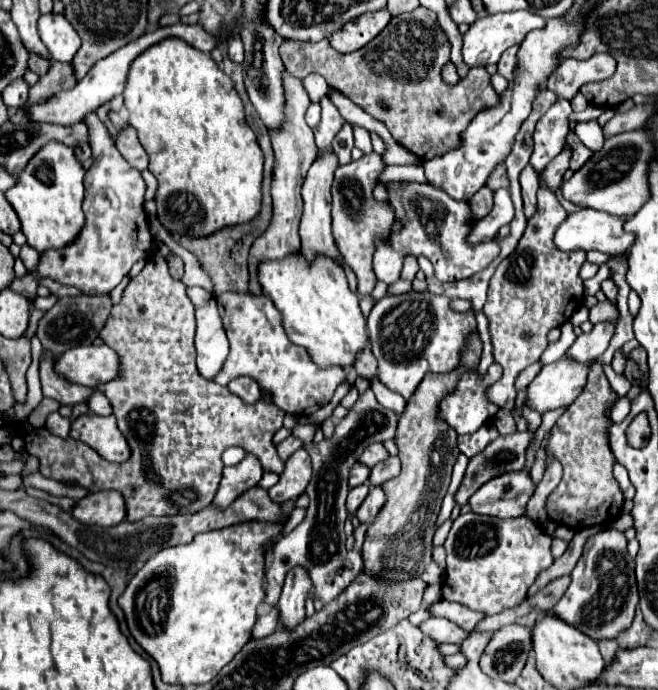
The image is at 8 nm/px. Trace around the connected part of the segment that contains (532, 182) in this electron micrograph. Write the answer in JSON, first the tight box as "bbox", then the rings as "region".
{"bbox":[520,166,538,218],"region":[[[526,166],[520,174],[520,184],[522,184],[522,198],[524,198],[524,210],[526,218],[532,218],[536,212],[536,192],[538,192],[538,178],[536,172],[532,172],[532,166]]]}

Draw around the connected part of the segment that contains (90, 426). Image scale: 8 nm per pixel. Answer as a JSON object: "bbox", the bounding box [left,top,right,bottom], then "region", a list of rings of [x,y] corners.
{"bbox":[70,414,128,462],"region":[[[84,414],[72,422],[70,438],[88,444],[108,462],[126,462],[128,460],[128,442],[116,426],[112,416]]]}

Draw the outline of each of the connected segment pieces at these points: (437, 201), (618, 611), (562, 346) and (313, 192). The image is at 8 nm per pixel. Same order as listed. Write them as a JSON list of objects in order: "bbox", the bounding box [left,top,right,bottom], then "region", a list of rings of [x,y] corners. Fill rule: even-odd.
[{"bbox":[374,184,500,286],"region":[[[388,184],[388,188],[390,188],[390,204],[396,210],[396,218],[402,220],[404,226],[400,232],[390,232],[386,242],[380,240],[378,250],[374,254],[374,272],[378,280],[382,280],[386,286],[394,284],[400,278],[406,254],[412,256],[424,254],[432,262],[434,276],[440,282],[470,278],[472,274],[484,270],[500,254],[500,246],[494,238],[484,240],[480,244],[468,242],[468,236],[476,226],[468,202],[454,200],[452,196],[444,194],[442,188],[436,188],[432,184]],[[396,190],[400,194],[400,202],[394,200]]]},{"bbox":[552,528,638,642],"region":[[[608,528],[594,534],[584,546],[584,558],[572,572],[572,584],[560,602],[552,608],[552,614],[570,626],[576,626],[594,642],[616,640],[620,632],[628,630],[638,606],[638,588],[634,576],[634,560],[626,550],[626,538],[622,532]]]},{"bbox":[542,322,576,364],"region":[[[566,322],[560,330],[562,330],[560,338],[558,338],[556,342],[550,342],[548,348],[544,350],[544,354],[542,354],[542,364],[550,364],[550,362],[554,362],[556,358],[562,358],[562,356],[566,354],[566,350],[572,346],[572,342],[576,340],[576,334],[574,334],[570,322]]]},{"bbox":[300,152,342,264],"region":[[[324,152],[308,170],[308,176],[304,180],[304,216],[300,222],[300,238],[302,238],[302,254],[308,260],[308,264],[314,262],[316,256],[326,256],[334,260],[336,264],[342,264],[342,254],[338,252],[338,246],[332,236],[332,218],[330,218],[330,184],[332,184],[332,174],[338,168],[338,158],[334,152]]]}]

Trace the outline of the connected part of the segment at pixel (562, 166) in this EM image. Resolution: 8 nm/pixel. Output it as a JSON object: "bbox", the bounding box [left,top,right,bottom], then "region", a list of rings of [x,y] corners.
{"bbox":[544,148,572,190],"region":[[[564,148],[548,166],[548,170],[544,170],[544,182],[548,182],[548,186],[552,186],[552,190],[558,190],[562,184],[562,176],[568,170],[572,158],[572,150]]]}

